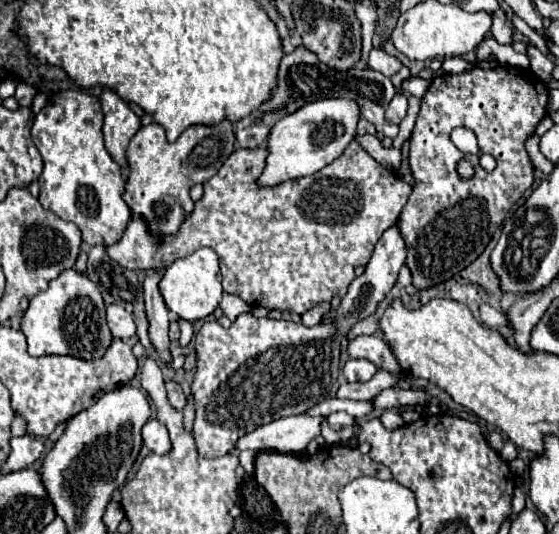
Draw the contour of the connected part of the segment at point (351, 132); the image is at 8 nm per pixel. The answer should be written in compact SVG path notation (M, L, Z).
M347 97L319 99L307 103L307 107L301 107L299 111L295 111L295 115L283 117L271 129L267 167L259 177L259 185L273 187L287 179L307 177L333 163L337 157L343 155L347 145L355 139L359 117L361 117L359 105Z

